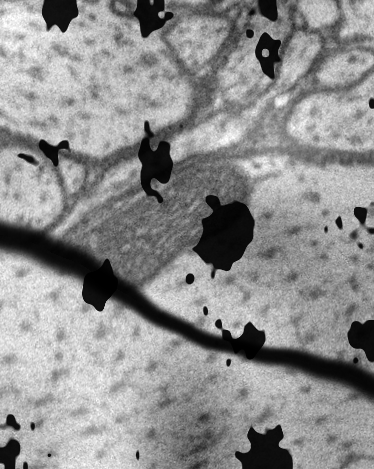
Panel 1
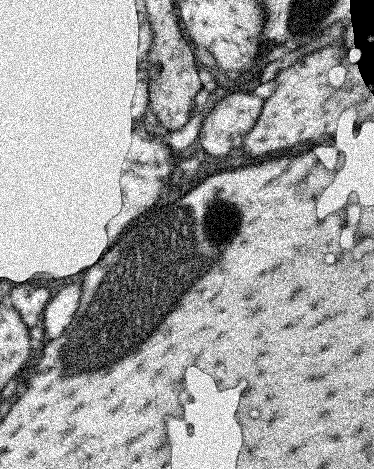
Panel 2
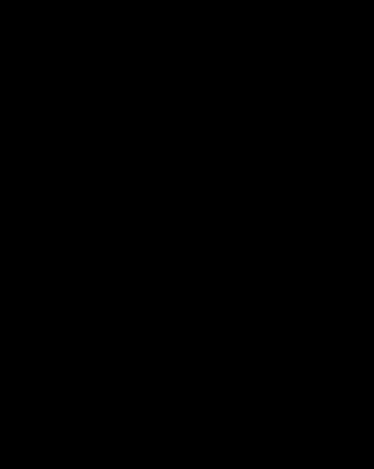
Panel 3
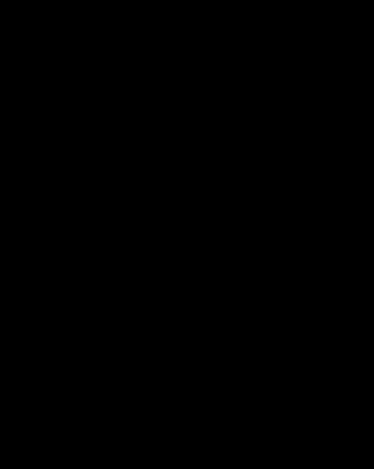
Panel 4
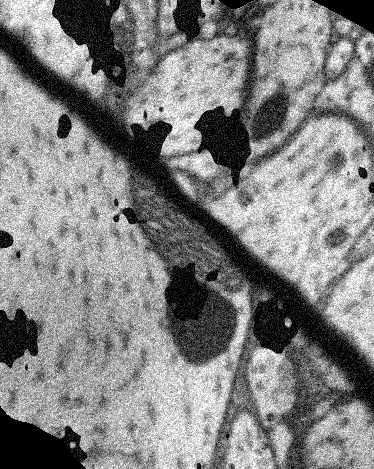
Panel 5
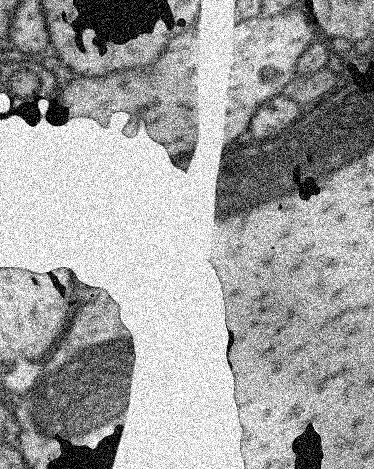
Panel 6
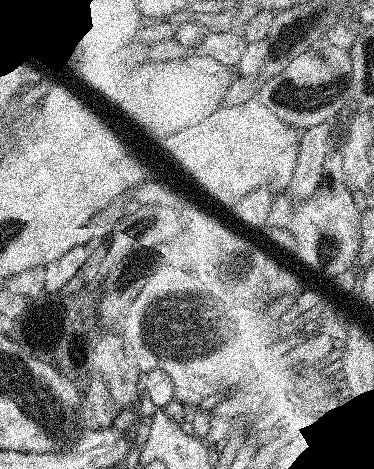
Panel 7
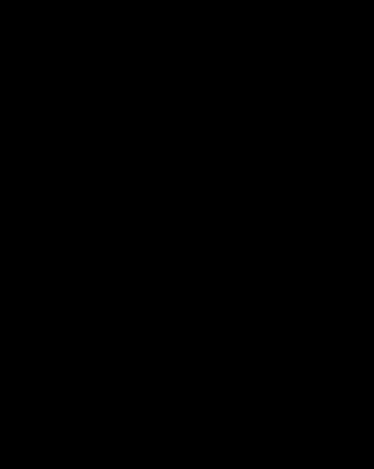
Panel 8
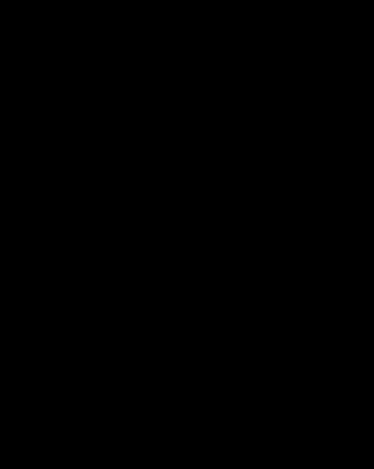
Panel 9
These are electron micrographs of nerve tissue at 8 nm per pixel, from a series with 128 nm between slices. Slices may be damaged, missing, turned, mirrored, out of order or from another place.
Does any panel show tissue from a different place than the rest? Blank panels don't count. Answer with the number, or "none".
7

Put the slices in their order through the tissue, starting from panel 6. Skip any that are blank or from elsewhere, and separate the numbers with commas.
6, 5, 2, 1

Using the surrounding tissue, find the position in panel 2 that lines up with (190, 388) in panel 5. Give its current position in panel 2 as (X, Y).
(273, 202)

